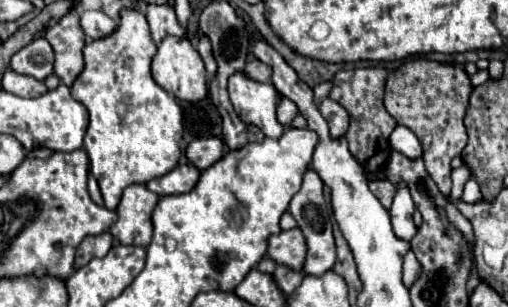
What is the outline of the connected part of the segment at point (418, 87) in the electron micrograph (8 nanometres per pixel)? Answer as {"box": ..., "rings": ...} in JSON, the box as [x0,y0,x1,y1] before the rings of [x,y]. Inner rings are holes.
{"box":[385,59,471,195],"rings":[[[413,59],[401,65],[389,75],[385,85],[385,109],[399,125],[409,127],[417,135],[423,147],[425,167],[443,195],[451,191],[451,159],[457,157],[467,143],[463,117],[471,91],[469,75],[461,67],[429,59]]]}

